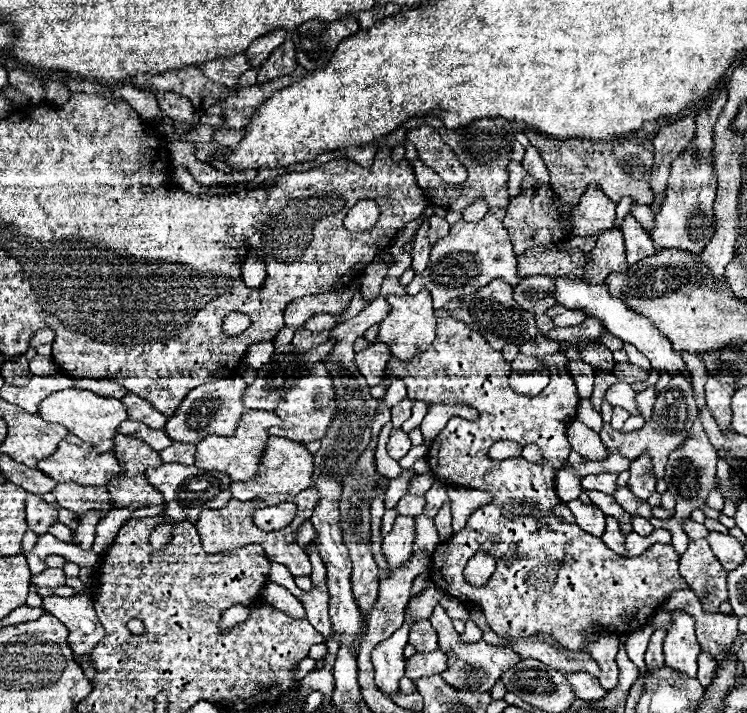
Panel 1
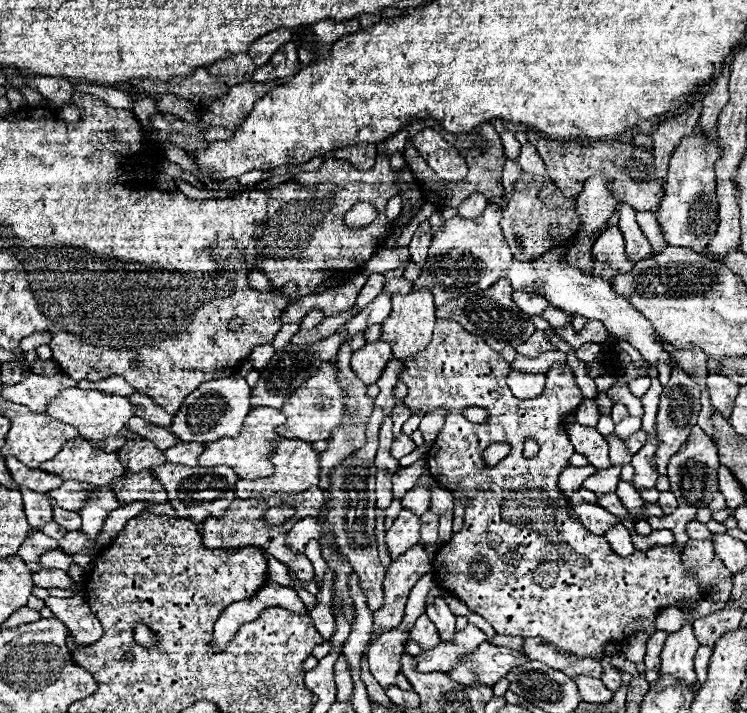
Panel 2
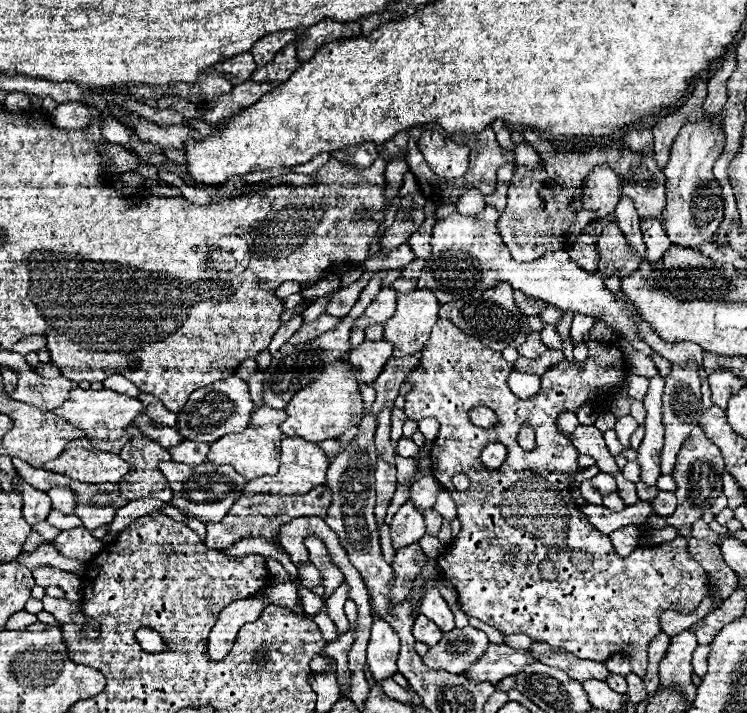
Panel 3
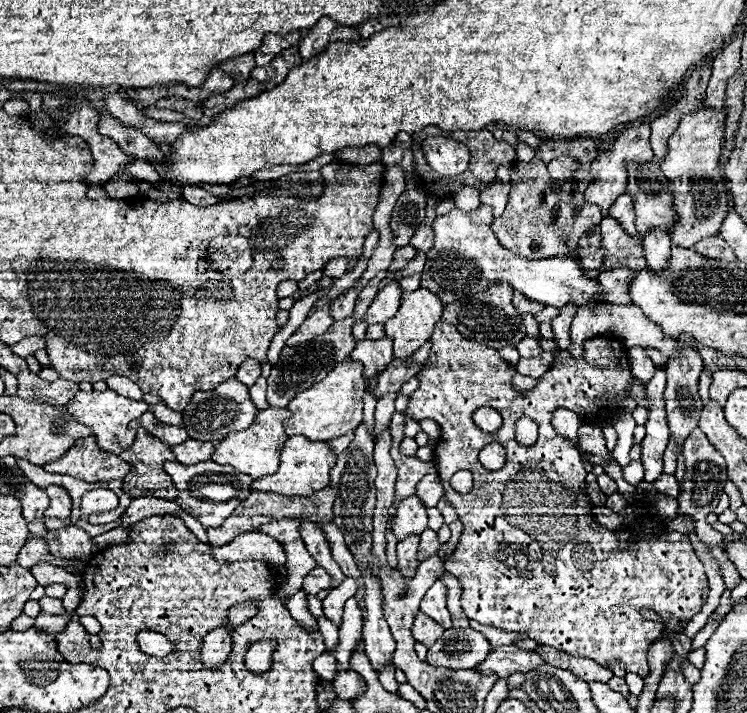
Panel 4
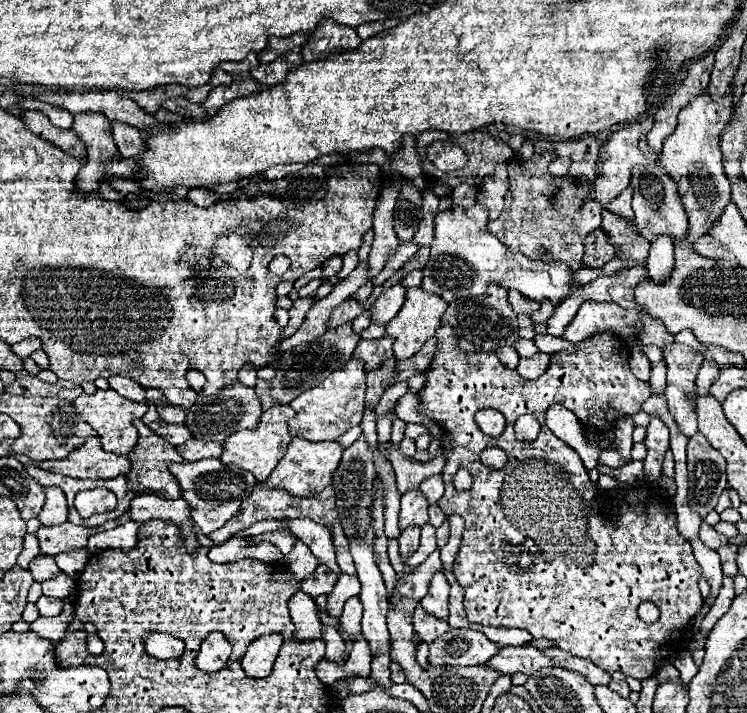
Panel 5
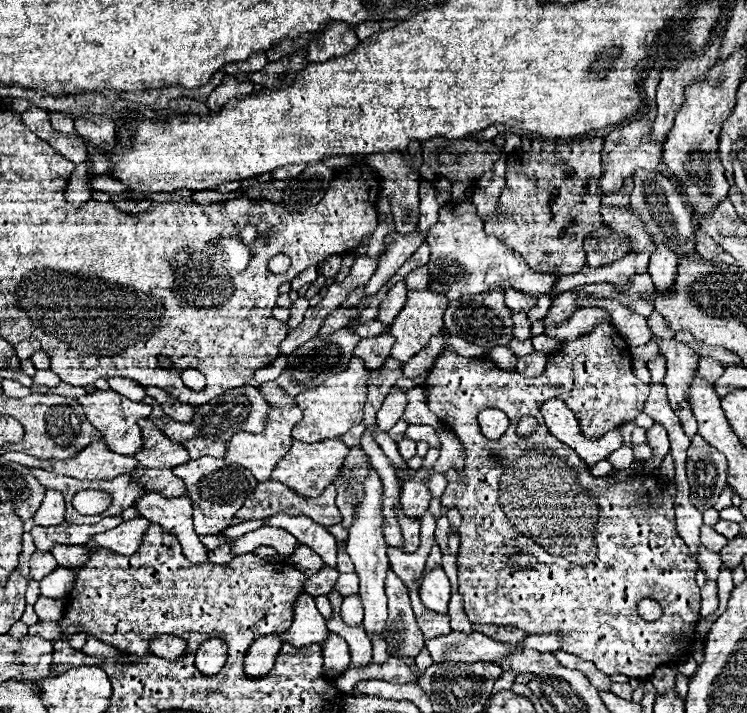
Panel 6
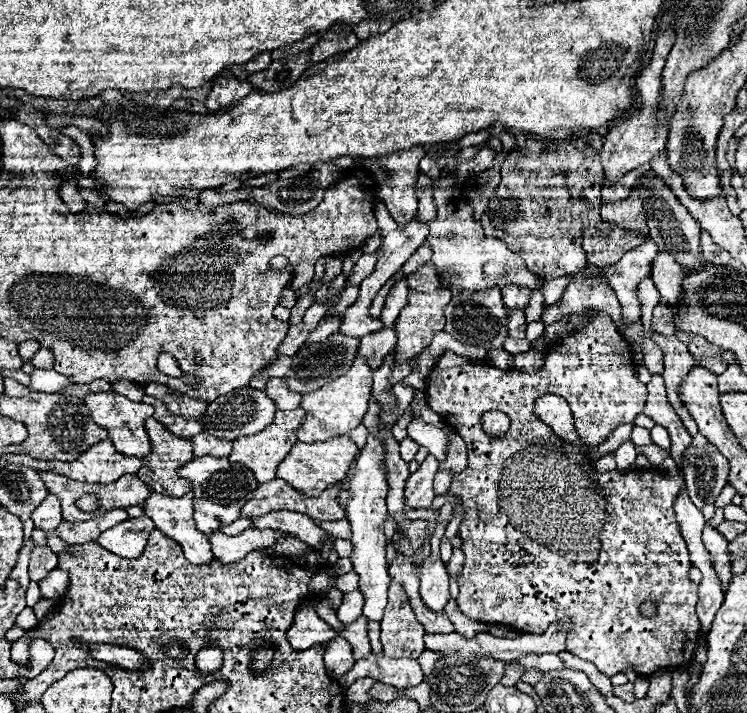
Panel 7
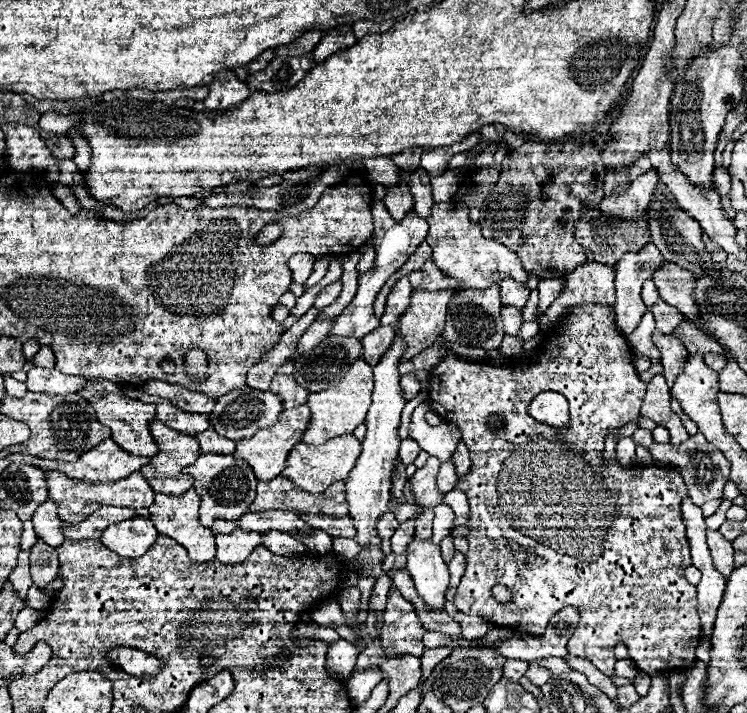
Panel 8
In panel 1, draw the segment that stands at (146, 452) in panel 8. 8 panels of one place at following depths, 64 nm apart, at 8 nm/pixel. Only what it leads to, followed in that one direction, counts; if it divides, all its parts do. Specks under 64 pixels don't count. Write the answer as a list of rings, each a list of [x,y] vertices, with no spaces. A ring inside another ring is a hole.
[[[66,388],[66,390],[50,394],[48,398],[44,398],[40,402],[36,414],[40,418],[44,418],[46,422],[66,426],[70,430],[70,434],[88,442],[98,454],[112,450],[112,440],[116,436],[116,428],[118,428],[120,422],[124,422],[128,418],[120,400],[102,398],[102,396],[96,396],[90,390],[78,390],[78,388]]]

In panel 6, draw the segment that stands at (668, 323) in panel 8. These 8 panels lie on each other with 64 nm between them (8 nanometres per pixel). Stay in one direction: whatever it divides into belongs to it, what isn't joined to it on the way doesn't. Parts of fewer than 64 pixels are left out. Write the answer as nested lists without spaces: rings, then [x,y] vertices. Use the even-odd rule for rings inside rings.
[[[652,312],[650,316],[648,316],[648,326],[650,326],[650,330],[652,330],[652,334],[654,334],[654,342],[660,342],[660,340],[670,340],[672,336],[674,336],[674,332],[668,328],[668,322],[658,314],[658,312]]]

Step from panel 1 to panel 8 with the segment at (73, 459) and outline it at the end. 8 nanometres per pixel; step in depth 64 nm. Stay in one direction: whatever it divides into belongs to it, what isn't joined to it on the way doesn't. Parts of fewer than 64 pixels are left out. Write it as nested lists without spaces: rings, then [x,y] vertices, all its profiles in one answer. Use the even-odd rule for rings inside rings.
[[[112,438],[100,442],[96,448],[84,452],[84,456],[80,456],[76,462],[56,462],[56,460],[34,458],[34,456],[28,456],[28,454],[18,454],[18,458],[20,458],[20,462],[32,464],[32,466],[36,466],[36,468],[44,468],[46,472],[58,470],[58,472],[64,472],[64,474],[70,476],[70,478],[76,478],[76,480],[82,480],[82,482],[100,482],[100,484],[122,480],[122,478],[126,478],[126,476],[138,472],[142,466],[146,466],[146,464],[150,462],[148,456],[132,456],[132,454],[124,452],[122,448],[118,448],[118,444],[116,444]]]

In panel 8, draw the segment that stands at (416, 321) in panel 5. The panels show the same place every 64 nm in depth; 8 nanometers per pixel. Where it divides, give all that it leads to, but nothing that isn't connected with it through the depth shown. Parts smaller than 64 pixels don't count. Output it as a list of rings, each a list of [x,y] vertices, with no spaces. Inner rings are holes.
[[[414,290],[410,296],[408,310],[400,316],[398,328],[400,336],[406,342],[402,362],[412,360],[422,350],[430,348],[444,330],[446,306],[454,296],[452,290],[440,292],[422,292]]]

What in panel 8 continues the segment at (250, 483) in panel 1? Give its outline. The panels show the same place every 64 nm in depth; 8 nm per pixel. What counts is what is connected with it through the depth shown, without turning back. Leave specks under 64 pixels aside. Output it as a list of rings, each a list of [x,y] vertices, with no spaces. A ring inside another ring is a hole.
[[[352,434],[334,436],[326,444],[318,444],[318,446],[298,442],[288,456],[288,462],[282,470],[282,476],[292,480],[292,484],[296,484],[296,488],[300,488],[304,492],[322,494],[330,484],[348,478],[350,470],[356,464],[356,458],[360,456],[360,450],[362,450],[362,444]]]

